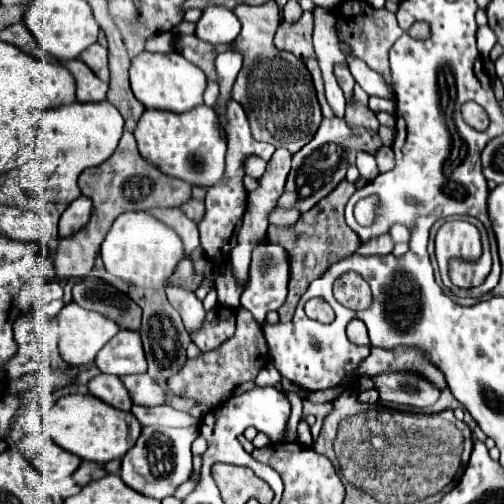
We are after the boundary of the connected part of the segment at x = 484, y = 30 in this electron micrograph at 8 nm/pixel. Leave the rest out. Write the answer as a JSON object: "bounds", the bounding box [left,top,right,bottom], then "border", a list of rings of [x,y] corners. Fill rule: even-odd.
{"bounds":[476,25,497,55],"border":[[[488,25],[478,28],[476,33],[477,48],[481,55],[489,55],[489,51],[493,49],[493,45],[497,43],[497,37]]]}

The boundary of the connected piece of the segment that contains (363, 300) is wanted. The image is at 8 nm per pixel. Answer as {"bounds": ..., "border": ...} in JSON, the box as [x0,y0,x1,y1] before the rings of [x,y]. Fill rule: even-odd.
{"bounds":[335,271,371,311],"border":[[[349,271],[335,283],[335,299],[345,307],[361,311],[371,305],[371,289],[361,275]]]}

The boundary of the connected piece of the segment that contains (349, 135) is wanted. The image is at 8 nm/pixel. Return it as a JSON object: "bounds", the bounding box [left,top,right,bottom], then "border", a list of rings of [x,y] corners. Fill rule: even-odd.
{"bounds":[277,117,383,213],"border":[[[341,117],[323,119],[315,137],[293,155],[293,167],[285,183],[285,193],[281,195],[277,207],[297,207],[301,213],[311,209],[345,179],[347,167],[355,163],[357,151],[375,155],[381,147],[383,141],[377,131],[367,131],[365,127],[349,127]]]}

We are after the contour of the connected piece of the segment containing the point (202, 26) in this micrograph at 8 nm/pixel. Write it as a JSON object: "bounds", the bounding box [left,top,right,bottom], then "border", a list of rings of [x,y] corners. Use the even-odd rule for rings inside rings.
{"bounds":[195,7,241,43],"border":[[[207,7],[197,21],[195,35],[207,43],[231,43],[241,31],[241,23],[227,7]]]}

